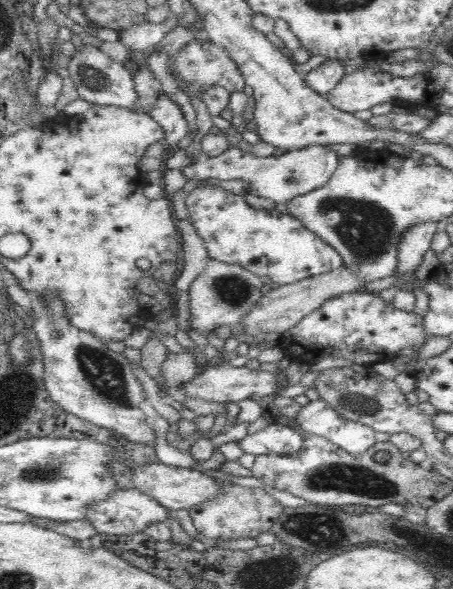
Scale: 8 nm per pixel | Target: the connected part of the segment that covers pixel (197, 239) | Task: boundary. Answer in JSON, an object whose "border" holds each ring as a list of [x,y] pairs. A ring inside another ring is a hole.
{"border":[[[187,219],[177,220],[177,226],[180,228],[182,244],[180,247],[184,250],[184,266],[173,285],[173,293],[178,292],[188,293],[189,288],[198,275],[206,268],[210,255],[204,247],[202,237],[198,235],[194,223]]]}

